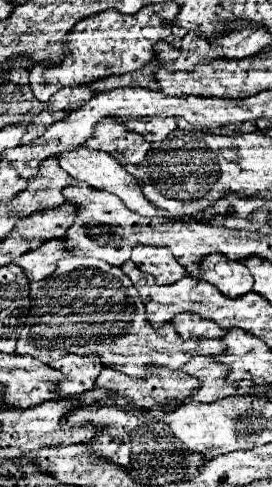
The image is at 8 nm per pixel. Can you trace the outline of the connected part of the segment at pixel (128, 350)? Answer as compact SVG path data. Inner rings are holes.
M112 267L108 275L102 275L102 281L100 277L84 281L86 279L66 281L64 277L56 277L30 283L32 307L20 341L16 343L18 355L32 355L42 363L50 363L48 359L54 359L54 355L60 357L60 349L56 349L56 325L64 325L64 355L92 355L106 351L120 353L127 364L121 365L118 370L134 378L146 377L148 365L177 370L190 360L192 353L213 356L226 352L226 345L219 339L184 340L170 323L158 329L150 327L144 317L144 305L120 267Z

